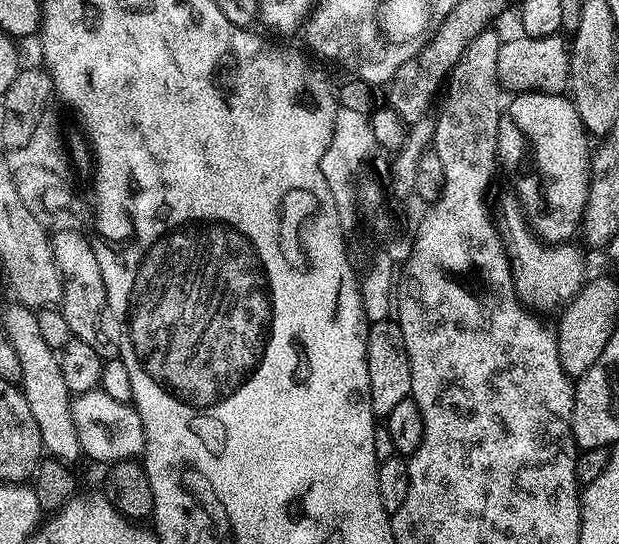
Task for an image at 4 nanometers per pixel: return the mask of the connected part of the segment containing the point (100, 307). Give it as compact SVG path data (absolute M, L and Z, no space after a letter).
M60 229L51 238L53 244L53 258L62 274L62 299L59 309L64 316L70 335L81 343L91 346L104 360L120 355L118 343L107 336L101 328L106 311L106 285L99 269L99 262L95 259L95 248L87 242L76 229Z

